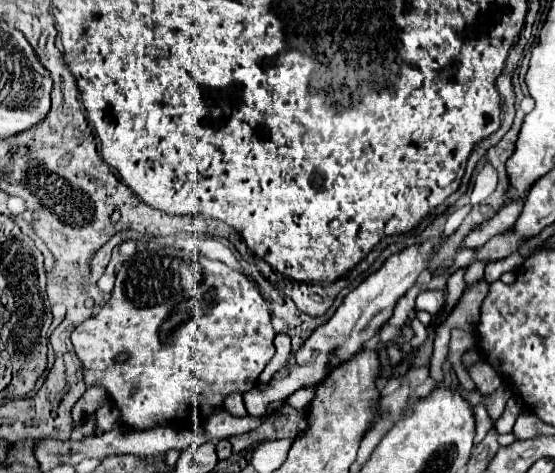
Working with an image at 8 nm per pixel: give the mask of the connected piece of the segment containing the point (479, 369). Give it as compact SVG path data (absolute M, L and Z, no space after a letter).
M478 362L470 374L472 374L472 380L482 396L490 396L502 384L500 374L488 362Z

